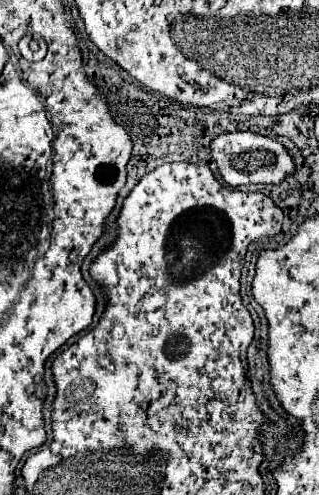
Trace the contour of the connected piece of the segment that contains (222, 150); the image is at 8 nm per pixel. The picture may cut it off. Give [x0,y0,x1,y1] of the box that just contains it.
[211,131,295,187]

